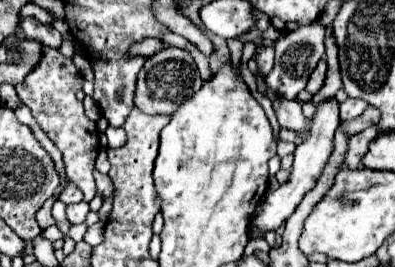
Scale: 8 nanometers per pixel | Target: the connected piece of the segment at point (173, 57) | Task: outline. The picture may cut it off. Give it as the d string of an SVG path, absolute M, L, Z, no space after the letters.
M166 48L154 56L148 58L148 62L142 66L138 74L138 86L136 86L136 98L134 104L146 114L158 114L158 116L172 116L182 102L186 102L196 90L202 86L202 78L198 74L198 68L192 60L192 56L180 48Z

